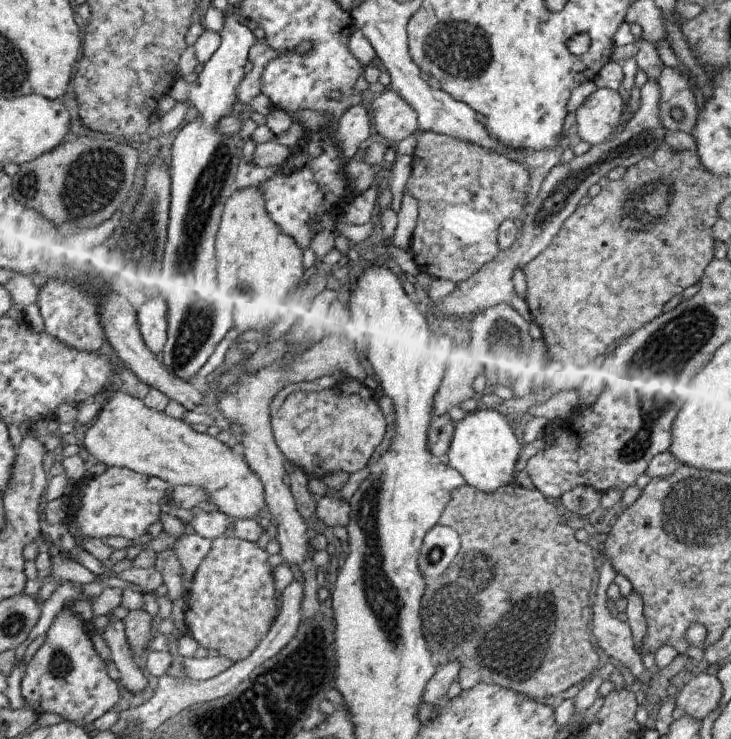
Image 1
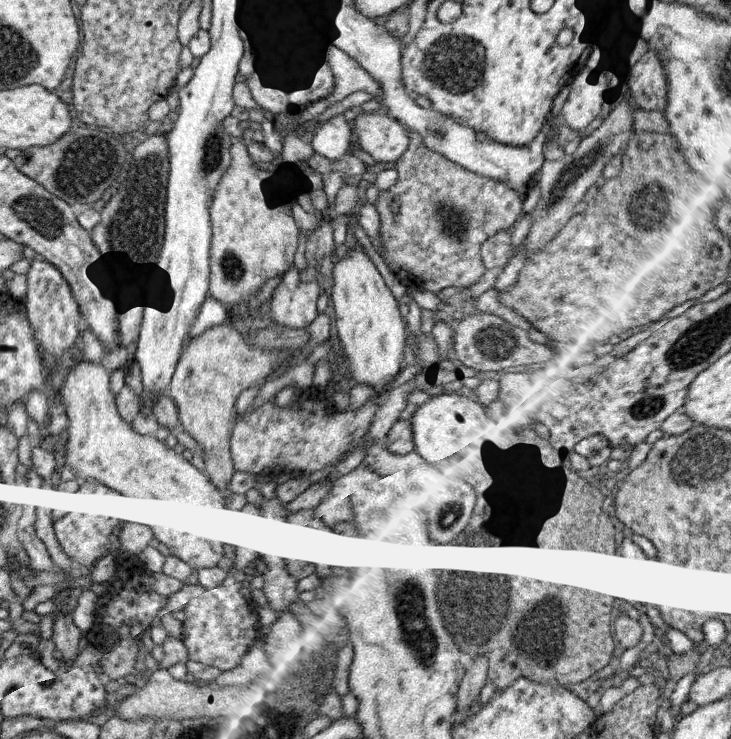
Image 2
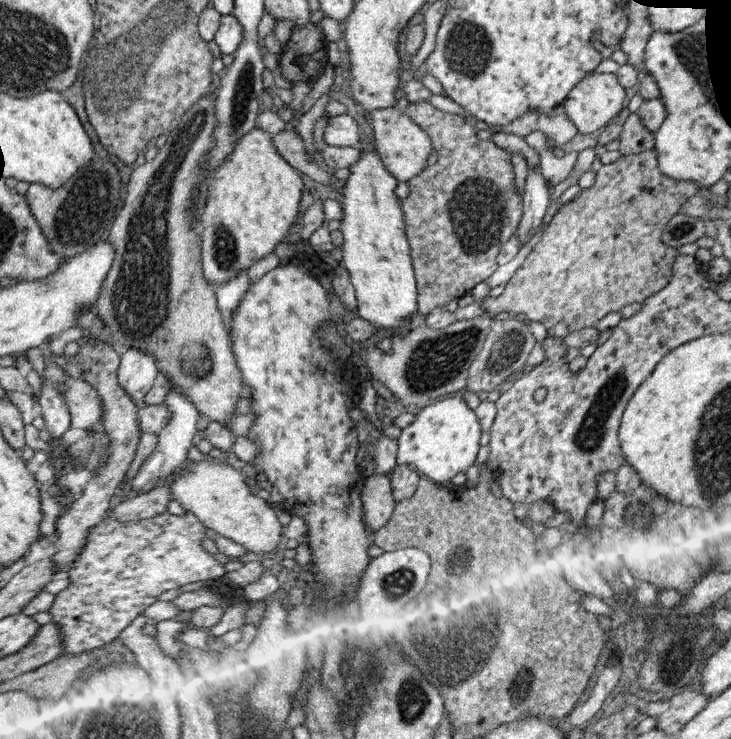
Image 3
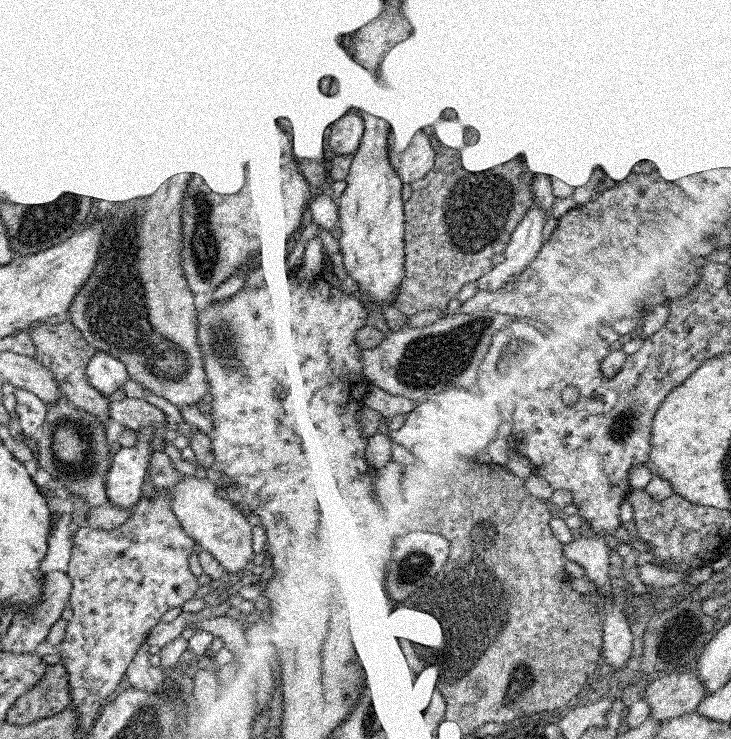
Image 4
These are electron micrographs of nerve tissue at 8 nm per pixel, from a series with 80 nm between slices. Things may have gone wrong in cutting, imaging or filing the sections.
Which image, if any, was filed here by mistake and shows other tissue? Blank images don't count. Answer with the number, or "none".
none

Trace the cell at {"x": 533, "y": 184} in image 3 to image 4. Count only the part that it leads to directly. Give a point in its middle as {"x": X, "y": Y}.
{"x": 526, "y": 241}

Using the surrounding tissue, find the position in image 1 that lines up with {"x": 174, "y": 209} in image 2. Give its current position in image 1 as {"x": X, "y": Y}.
{"x": 178, "y": 229}

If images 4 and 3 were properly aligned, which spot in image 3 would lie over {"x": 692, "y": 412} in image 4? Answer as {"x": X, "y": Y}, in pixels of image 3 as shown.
{"x": 654, "y": 402}

